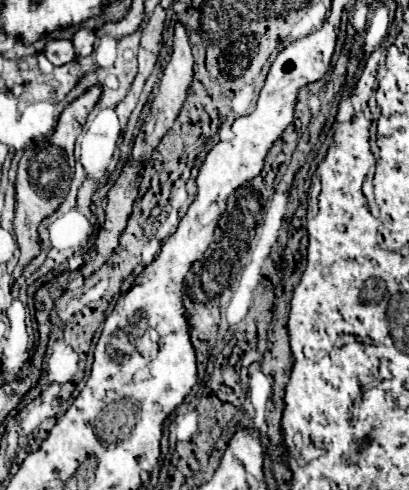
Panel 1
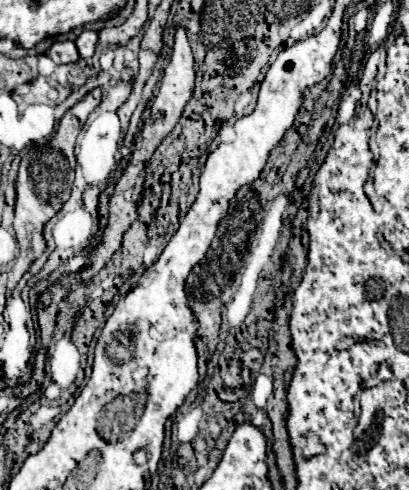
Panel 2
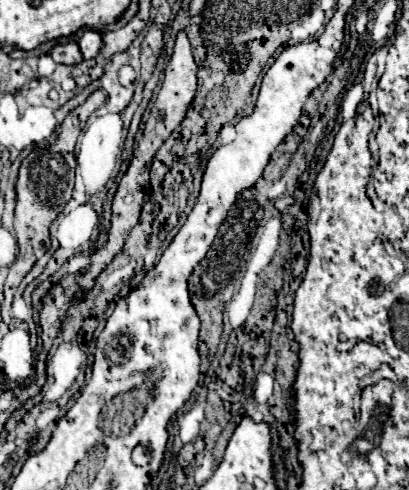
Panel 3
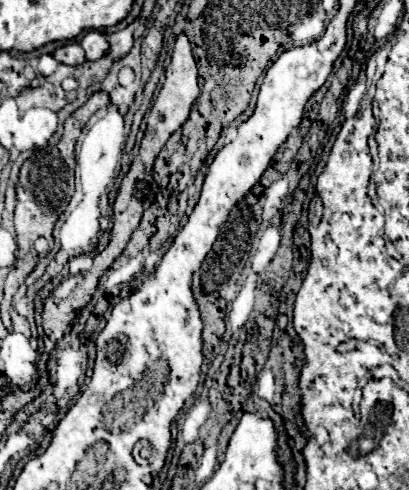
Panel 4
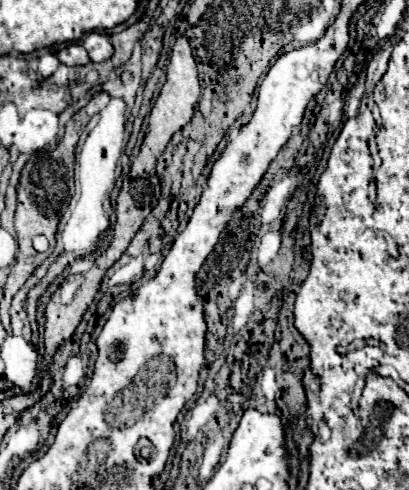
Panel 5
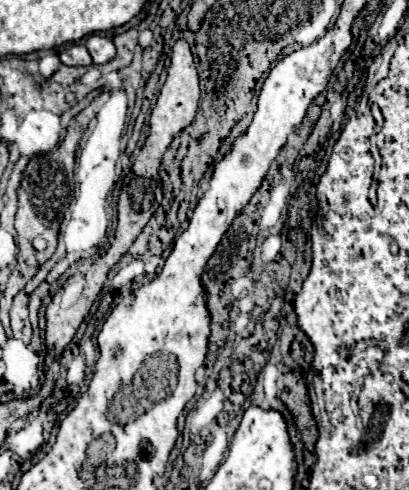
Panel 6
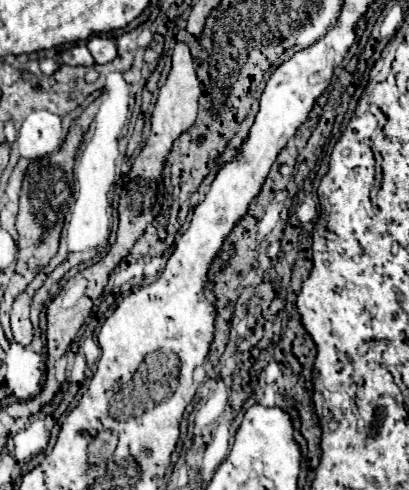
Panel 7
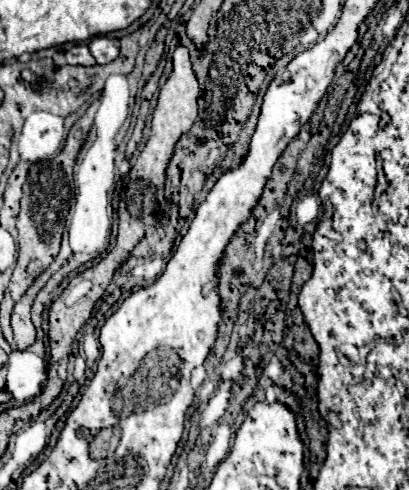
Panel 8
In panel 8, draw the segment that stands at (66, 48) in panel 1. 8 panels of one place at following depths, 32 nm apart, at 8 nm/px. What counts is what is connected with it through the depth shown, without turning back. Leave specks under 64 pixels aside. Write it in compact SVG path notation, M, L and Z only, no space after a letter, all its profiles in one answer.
M80 42L80 44L74 44L70 46L66 52L64 52L64 58L68 64L80 64L80 66L94 66L96 60L92 58L90 50L88 50L88 44L86 42Z

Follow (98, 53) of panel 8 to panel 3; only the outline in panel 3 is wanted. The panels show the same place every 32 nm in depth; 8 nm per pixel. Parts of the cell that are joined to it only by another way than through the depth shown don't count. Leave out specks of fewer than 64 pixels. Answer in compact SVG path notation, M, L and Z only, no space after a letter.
M86 30L80 40L78 40L78 46L80 46L80 52L84 58L94 58L102 46L102 38L100 38L100 32L96 30Z

